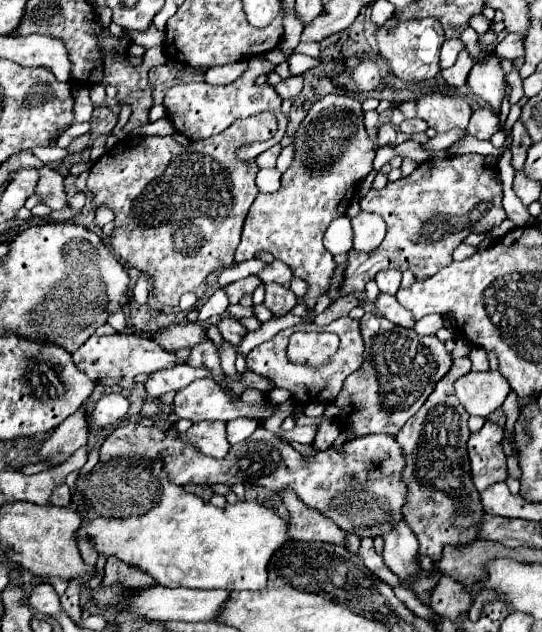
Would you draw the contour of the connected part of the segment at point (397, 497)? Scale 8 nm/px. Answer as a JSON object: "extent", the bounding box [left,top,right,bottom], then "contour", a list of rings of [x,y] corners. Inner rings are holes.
{"extent":[101,419,407,537],"contour":[[[165,419],[155,421],[151,427],[143,427],[141,423],[127,421],[119,425],[103,443],[101,447],[101,461],[119,457],[119,455],[141,455],[147,459],[161,457],[165,461],[165,471],[169,473],[169,479],[177,485],[213,485],[213,483],[223,483],[223,485],[235,485],[235,483],[251,483],[265,487],[273,493],[281,493],[285,489],[291,489],[307,507],[317,509],[321,515],[333,519],[343,531],[353,533],[357,537],[379,537],[391,529],[403,519],[403,505],[407,501],[407,481],[401,477],[407,461],[403,455],[401,445],[395,441],[395,437],[389,435],[365,435],[365,437],[355,437],[341,445],[341,449],[329,447],[325,451],[317,451],[313,455],[301,455],[295,451],[287,441],[281,441],[275,433],[267,431],[265,427],[257,427],[249,439],[235,443],[227,457],[223,459],[213,459],[203,455],[197,447],[191,443],[185,443],[179,439],[179,431],[175,425]]]}

